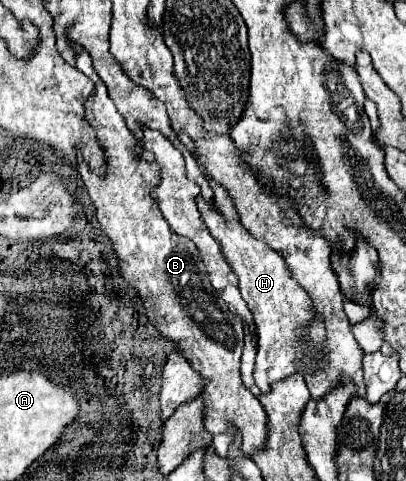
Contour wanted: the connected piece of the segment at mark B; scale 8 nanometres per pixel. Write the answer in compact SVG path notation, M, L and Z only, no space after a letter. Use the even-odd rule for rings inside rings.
M74 47L74 49L78 53L76 67L80 71L84 71L86 77L92 79L94 89L96 89L90 103L86 103L86 119L96 129L98 141L102 143L102 147L106 151L106 159L108 159L108 175L106 177L94 175L88 169L88 165L80 165L78 171L80 171L80 177L86 185L86 189L88 189L88 195L96 207L96 219L100 223L100 229L114 245L114 253L118 259L118 271L124 277L124 281L130 283L138 291L140 299L144 301L148 321L160 331L160 335L164 335L164 339L170 339L176 345L176 349L188 359L188 363L194 367L194 371L198 371L202 375L202 379L206 381L204 391L202 391L204 427L212 435L212 445L214 445L216 453L220 457L226 457L230 441L234 437L234 433L230 431L230 423L234 423L242 433L242 453L246 457L250 457L254 449L264 447L266 413L262 411L260 401L250 391L246 391L246 387L242 383L242 375L240 375L240 355L242 355L242 345L244 345L242 323L238 323L238 317L226 307L226 303L222 303L222 299L218 299L218 293L214 291L214 287L210 287L206 267L204 267L202 257L198 255L198 249L194 247L194 243L190 243L190 239L174 233L170 229L170 225L166 223L166 219L158 207L158 201L152 199L152 189L160 181L158 167L154 161L150 161L144 155L144 151L140 149L140 143L134 139L134 135L126 127L122 115L116 111L112 99L108 97L106 85L102 83L102 79L96 75L96 71L92 67L92 59L90 59L88 51L84 51L82 47Z

